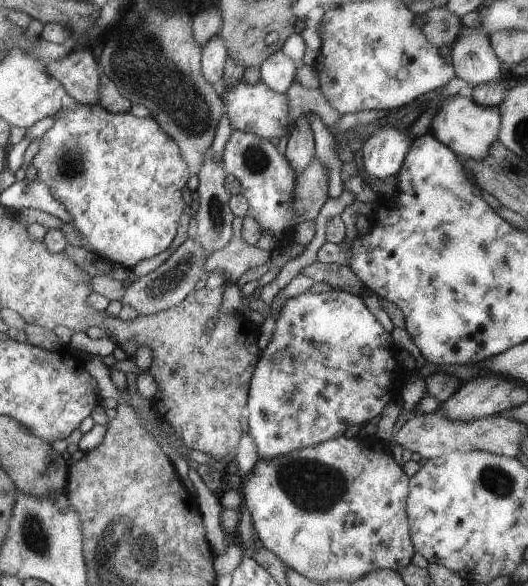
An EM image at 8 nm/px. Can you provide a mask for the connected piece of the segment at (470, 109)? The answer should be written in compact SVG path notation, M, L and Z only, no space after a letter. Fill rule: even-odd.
M455 94L446 99L432 119L429 128L442 143L445 143L457 156L470 160L484 160L489 156L490 149L500 137L501 111L499 106L482 106L474 98Z

